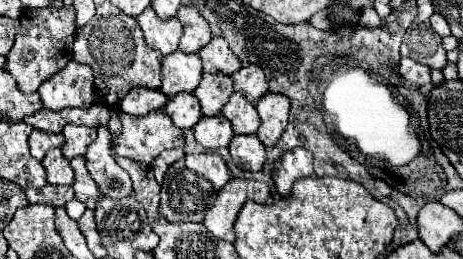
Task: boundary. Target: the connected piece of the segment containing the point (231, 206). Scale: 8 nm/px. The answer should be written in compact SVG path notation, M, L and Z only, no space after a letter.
M231 179L219 193L209 209L209 213L203 219L203 225L207 227L209 233L223 241L235 241L233 233L233 223L243 207L245 201L255 201L255 203L265 203L271 197L271 191L267 183L263 181L253 181L253 179Z

